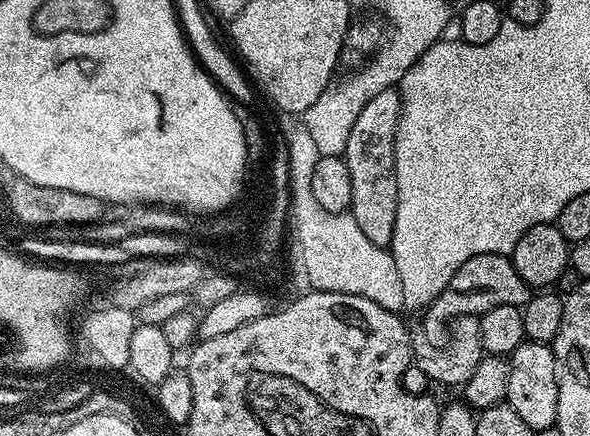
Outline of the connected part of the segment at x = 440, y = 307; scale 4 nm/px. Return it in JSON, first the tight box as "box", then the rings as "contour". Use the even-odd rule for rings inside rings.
{"box":[426,253,533,327],"contour":[[[481,253],[477,257],[469,257],[457,273],[453,273],[453,281],[445,285],[443,292],[426,308],[427,323],[431,327],[439,327],[460,315],[484,315],[489,309],[497,309],[497,305],[513,305],[522,308],[530,301],[533,291],[525,281],[521,281],[521,273],[517,273],[510,258],[497,253]]]}

